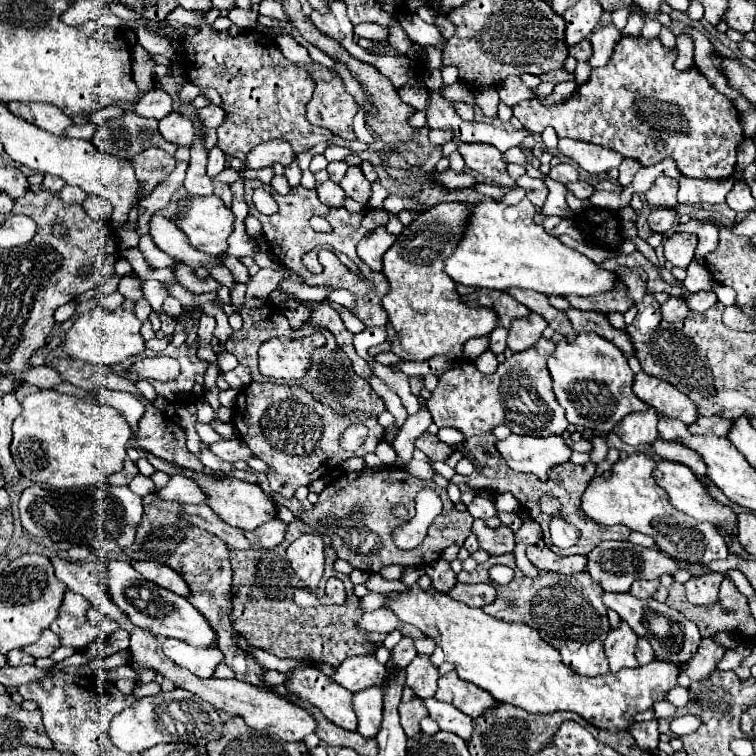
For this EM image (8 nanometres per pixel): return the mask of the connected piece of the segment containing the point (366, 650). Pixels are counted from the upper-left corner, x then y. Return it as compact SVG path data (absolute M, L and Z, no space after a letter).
M293 520L287 526L285 538L283 538L283 542L279 546L269 548L269 550L247 550L247 552L239 552L239 554L245 554L245 568L239 562L239 578L233 580L233 588L231 588L231 602L233 602L233 608L231 608L231 624L255 648L267 650L267 652L271 652L271 654L275 654L279 658L295 658L295 660L301 660L301 662L307 662L307 664L313 664L313 666L329 664L335 670L335 668L339 668L339 664L345 658L361 656L361 654L375 654L377 648L375 648L375 642L369 642L367 640L367 632L363 632L359 628L359 618L363 616L361 598L355 596L353 582L349 580L349 576L337 574L337 578L343 580L345 590L347 590L345 604L341 604L341 606L313 606L313 608L299 608L299 606L293 604L293 598L291 596L293 596L293 590L299 586L299 576L291 570L289 560L285 556L285 550L287 550L287 546L293 540L297 540L305 532L311 532L311 528L305 526L301 520Z

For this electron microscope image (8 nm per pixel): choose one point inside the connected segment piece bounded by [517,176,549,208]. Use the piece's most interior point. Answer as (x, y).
(536, 192)

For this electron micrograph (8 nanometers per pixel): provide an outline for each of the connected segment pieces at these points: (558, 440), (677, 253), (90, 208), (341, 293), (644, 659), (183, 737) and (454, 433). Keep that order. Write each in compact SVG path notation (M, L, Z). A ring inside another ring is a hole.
M515 436L497 442L497 450L517 472L531 472L539 478L545 478L547 470L555 464L571 460L573 450L567 446L563 436Z
M673 232L665 238L665 258L679 268L687 268L693 260L693 250L697 246L695 234Z
M89 196L89 200L83 204L83 208L89 212L93 222L103 222L107 217L111 217L113 207L110 202L105 202L105 198L97 198L97 196Z
M337 290L337 292L333 292L333 296L329 296L329 302L341 304L341 306L345 306L349 310L355 310L355 300L353 298L355 296L349 290Z
M643 638L637 642L635 656L637 656L637 662L639 662L641 666L645 666L645 664L649 664L649 662L653 662L653 660L655 660L653 648L651 648L651 646L649 646L649 642L647 642L647 640L643 640Z
M183 688L171 692L161 692L157 696L147 696L137 700L133 706L125 708L111 720L109 738L123 752L143 752L161 742L189 742L189 744L209 744L221 738L223 720L219 712L209 704L193 702L193 694Z
M441 428L441 430L437 432L437 436L439 436L439 440L445 442L445 444L457 444L457 440L459 440L459 442L465 440L465 436L463 436L459 430L453 430L453 428Z

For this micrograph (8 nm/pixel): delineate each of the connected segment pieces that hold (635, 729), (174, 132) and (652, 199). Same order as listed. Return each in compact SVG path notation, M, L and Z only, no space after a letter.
M651 720L651 722L635 722L629 728L629 732L631 732L631 736L635 738L635 742L639 744L641 750L647 750L647 752L655 752L657 750L657 744L659 744L657 720Z
M171 112L159 122L159 132L165 140L177 144L177 146L191 146L193 142L193 122L183 118L179 112Z
M661 176L645 192L645 200L657 208L675 208L677 206L677 188L679 188L677 180Z

